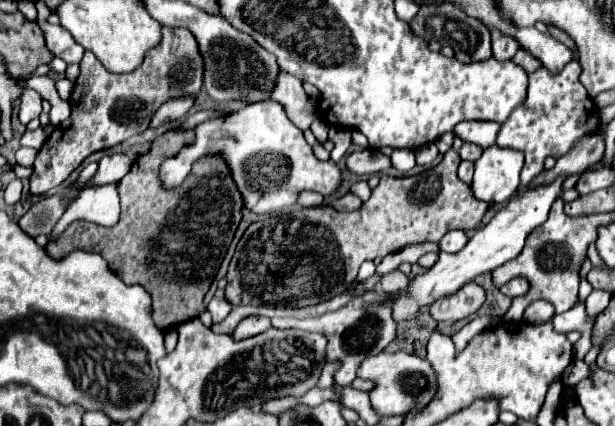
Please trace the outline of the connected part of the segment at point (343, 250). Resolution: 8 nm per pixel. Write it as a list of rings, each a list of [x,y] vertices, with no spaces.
[[[448,150],[442,158],[442,162],[418,176],[408,178],[392,178],[382,176],[378,186],[372,190],[372,196],[368,202],[364,202],[354,212],[336,212],[330,206],[318,206],[318,208],[304,208],[294,210],[290,214],[276,214],[260,222],[252,222],[244,236],[238,242],[238,248],[234,252],[234,258],[228,266],[226,274],[226,298],[234,306],[252,304],[252,306],[312,306],[326,302],[350,288],[350,284],[356,282],[356,274],[362,262],[384,258],[386,254],[398,252],[408,244],[422,244],[422,242],[438,242],[446,232],[450,230],[466,230],[466,228],[478,228],[484,212],[488,210],[488,204],[474,198],[472,188],[464,184],[458,176],[460,156],[454,150]]]

